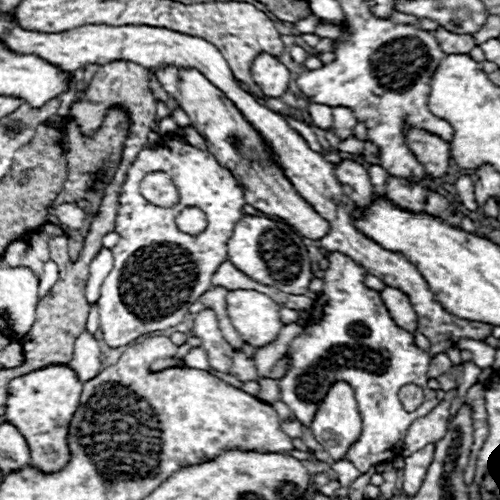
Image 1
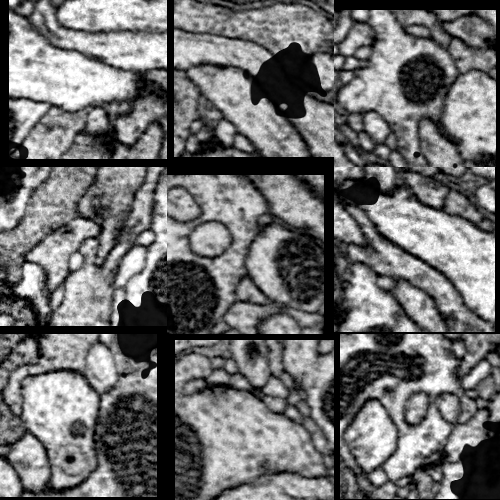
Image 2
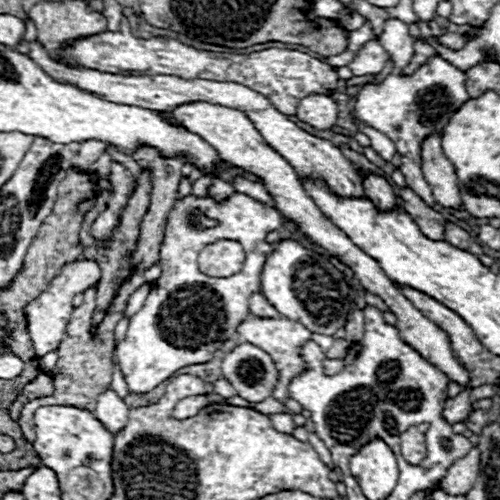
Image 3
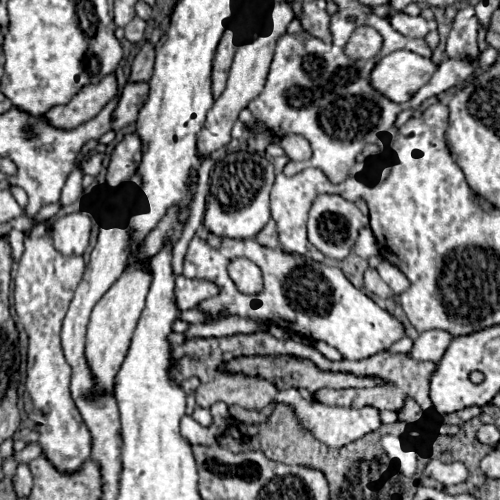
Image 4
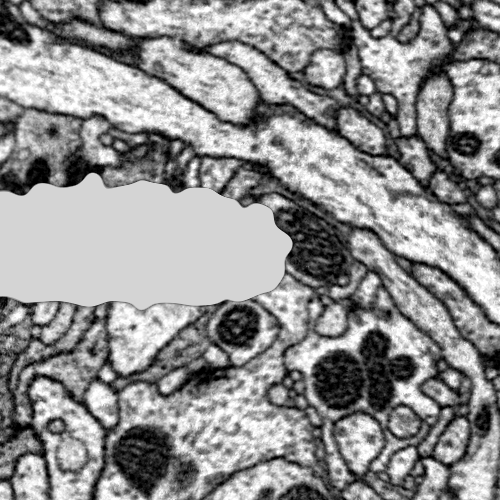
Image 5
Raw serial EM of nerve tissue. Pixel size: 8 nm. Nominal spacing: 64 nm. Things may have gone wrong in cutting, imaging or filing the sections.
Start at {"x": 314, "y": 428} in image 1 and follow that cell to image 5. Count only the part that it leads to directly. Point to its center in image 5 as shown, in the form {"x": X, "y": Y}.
{"x": 359, "y": 437}

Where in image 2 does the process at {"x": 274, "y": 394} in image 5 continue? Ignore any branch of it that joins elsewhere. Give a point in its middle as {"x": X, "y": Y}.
{"x": 277, "y": 405}

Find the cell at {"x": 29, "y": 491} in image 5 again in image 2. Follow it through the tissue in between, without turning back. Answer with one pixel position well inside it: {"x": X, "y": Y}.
{"x": 30, "y": 458}

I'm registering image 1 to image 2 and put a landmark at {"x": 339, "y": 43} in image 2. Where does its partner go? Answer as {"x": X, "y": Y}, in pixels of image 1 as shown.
{"x": 303, "y": 31}

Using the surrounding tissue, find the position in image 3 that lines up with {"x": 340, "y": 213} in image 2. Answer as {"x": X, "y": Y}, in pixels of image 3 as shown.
{"x": 350, "y": 244}

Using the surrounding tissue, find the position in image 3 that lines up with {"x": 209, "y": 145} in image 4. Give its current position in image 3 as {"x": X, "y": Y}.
{"x": 364, "y": 271}

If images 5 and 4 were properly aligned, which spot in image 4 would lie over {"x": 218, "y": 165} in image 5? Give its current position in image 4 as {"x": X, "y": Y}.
{"x": 189, "y": 289}

